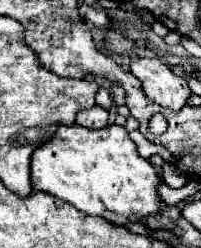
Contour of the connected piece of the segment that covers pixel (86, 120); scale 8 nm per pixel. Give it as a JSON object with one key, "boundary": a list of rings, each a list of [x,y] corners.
{"boundary":[[[100,106],[88,108],[76,116],[76,124],[84,128],[106,128],[108,126],[108,112]]]}

